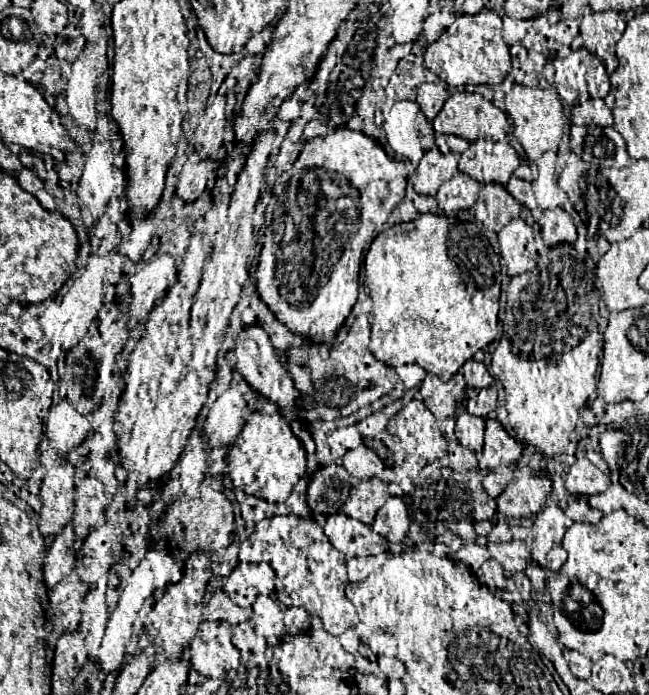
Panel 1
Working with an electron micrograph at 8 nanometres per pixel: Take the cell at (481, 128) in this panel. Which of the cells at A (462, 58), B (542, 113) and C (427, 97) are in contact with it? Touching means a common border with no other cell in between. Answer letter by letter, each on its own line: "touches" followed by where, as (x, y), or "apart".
A: touches (464, 90)
B: touches (508, 120)
C: touches (441, 107)

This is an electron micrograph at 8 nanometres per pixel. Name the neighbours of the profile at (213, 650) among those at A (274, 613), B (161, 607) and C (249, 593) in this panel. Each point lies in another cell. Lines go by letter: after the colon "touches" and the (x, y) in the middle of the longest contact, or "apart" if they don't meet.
A: apart
B: touches (196, 631)
C: apart

